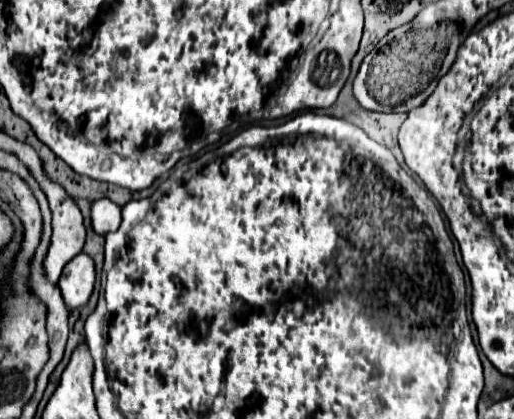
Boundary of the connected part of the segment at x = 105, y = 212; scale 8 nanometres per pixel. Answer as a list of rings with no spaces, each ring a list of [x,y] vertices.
[[[97,200],[91,206],[91,226],[97,234],[117,230],[121,224],[121,208],[111,200]]]

